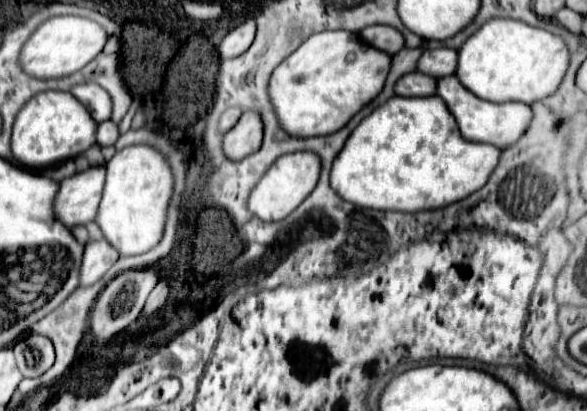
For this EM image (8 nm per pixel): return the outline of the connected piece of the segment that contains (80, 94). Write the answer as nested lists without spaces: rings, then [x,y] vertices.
[[[81,83],[81,85],[75,85],[71,89],[71,93],[87,107],[87,111],[91,113],[91,117],[101,123],[103,119],[109,119],[111,115],[111,97],[109,93],[95,85],[95,83]]]

